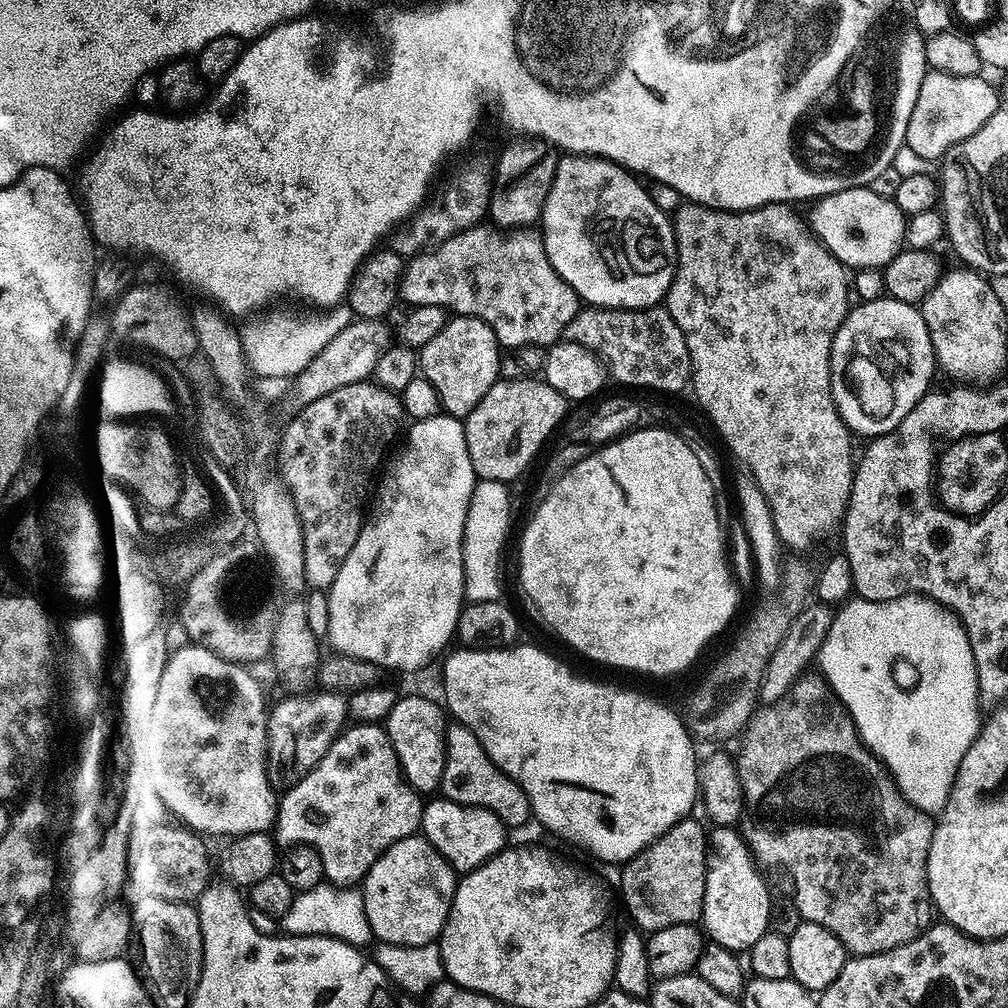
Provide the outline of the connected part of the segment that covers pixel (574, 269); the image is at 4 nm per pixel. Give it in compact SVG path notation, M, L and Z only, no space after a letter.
M564 154L557 159L554 182L550 186L550 194L546 194L542 235L546 254L550 258L550 266L554 266L554 270L558 270L561 278L575 290L585 305L598 308L655 308L667 297L672 285L672 275L676 272L676 236L672 233L672 221L669 213L663 212L651 201L647 187L644 184L640 185L639 182L641 183L628 169L621 168L613 160L605 160L602 156Z

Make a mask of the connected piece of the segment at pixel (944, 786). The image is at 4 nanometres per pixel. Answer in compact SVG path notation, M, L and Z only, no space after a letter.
M913 594L910 596L899 596L893 600L862 600L859 598L849 599L847 602L839 605L838 611L833 618L833 625L830 626L830 632L826 640L822 642L818 663L819 671L822 673L828 685L835 692L836 697L845 704L848 712L856 724L856 731L860 733L860 739L864 745L873 752L876 757L883 762L892 779L900 787L900 792L916 808L929 814L938 814L946 806L948 795L952 789L954 778L958 774L958 766L970 750L982 723L982 705L980 702L980 688L976 685L976 663L974 654L970 650L968 635L960 619L956 617L955 612L945 608L937 600L929 600L926 596Z

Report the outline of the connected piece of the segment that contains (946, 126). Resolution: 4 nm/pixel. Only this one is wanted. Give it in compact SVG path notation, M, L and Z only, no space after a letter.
M931 70L925 72L914 112L906 126L906 148L924 160L943 157L958 142L970 138L1001 107L997 89L983 75L955 76Z

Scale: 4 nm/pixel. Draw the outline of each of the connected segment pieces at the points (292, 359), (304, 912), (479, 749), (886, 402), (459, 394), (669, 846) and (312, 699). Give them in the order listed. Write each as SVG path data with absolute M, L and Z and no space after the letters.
M332 306L321 316L283 316L272 312L261 320L252 320L239 329L247 367L259 376L295 378L320 351L348 324L353 323L351 308Z
M325 882L318 887L305 889L295 900L294 906L282 918L285 931L299 936L330 936L356 947L373 941L372 926L365 910L363 893L352 886L333 885Z
M449 727L446 739L448 741L448 757L439 787L443 799L490 810L494 814L498 814L500 821L512 830L522 827L527 820L533 819L532 807L522 786L518 786L518 782L511 780L489 758L486 750L469 728Z
M891 298L857 303L832 336L829 360L834 406L848 431L863 438L895 430L929 391L934 373L930 334L919 307Z
M453 315L440 333L434 334L430 342L423 344L418 352L418 368L430 383L436 388L440 395L441 407L447 415L463 418L486 398L486 394L501 379L499 374L499 362L502 355L502 346L490 330L487 320L479 320L477 316L457 316Z
M693 818L680 820L646 850L623 865L620 892L632 920L641 933L651 934L666 926L696 924L704 911L708 832Z
M288 694L285 700L276 704L276 709L270 712L268 717L268 738L270 741L270 752L273 757L284 763L284 768L292 778L301 778L314 771L322 758L328 753L328 747L332 745L333 739L340 735L345 727L344 720L349 719L348 701L340 694L324 694L328 696L316 696L317 694Z

